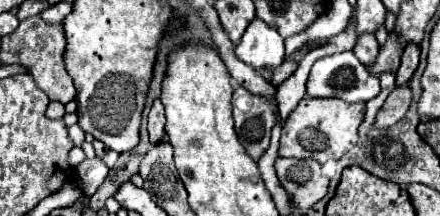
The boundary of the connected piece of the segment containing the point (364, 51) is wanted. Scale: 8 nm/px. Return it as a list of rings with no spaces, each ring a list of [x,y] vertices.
[[[361,33],[361,37],[357,39],[357,45],[353,47],[355,57],[363,65],[373,65],[375,57],[377,57],[377,51],[379,51],[379,43],[377,43],[375,35],[369,35],[369,33]]]

